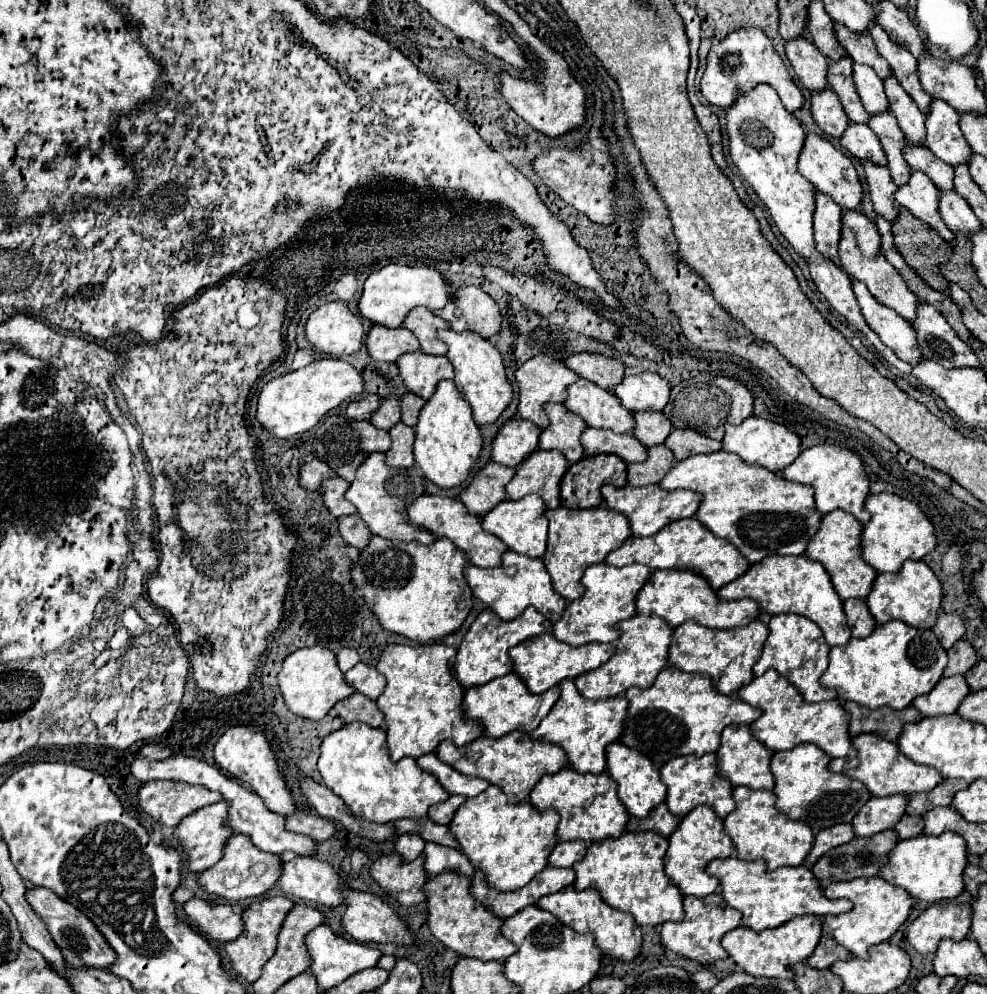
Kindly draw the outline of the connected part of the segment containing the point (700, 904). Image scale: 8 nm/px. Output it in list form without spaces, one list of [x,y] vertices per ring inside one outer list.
[[[714,893],[708,895],[704,899],[696,899],[696,897],[684,897],[684,911],[686,917],[680,923],[664,923],[662,925],[662,945],[682,957],[688,957],[692,961],[698,961],[702,965],[712,965],[720,959],[726,959],[728,953],[722,949],[720,939],[724,937],[724,933],[736,929],[742,921],[742,913],[728,907],[726,901]]]

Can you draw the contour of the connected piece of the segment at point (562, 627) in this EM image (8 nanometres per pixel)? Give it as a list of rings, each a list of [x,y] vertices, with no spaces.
[[[598,563],[588,567],[582,577],[582,585],[586,593],[566,607],[562,619],[554,625],[554,637],[574,647],[592,643],[592,641],[598,641],[598,643],[616,641],[620,635],[618,623],[622,619],[636,615],[636,595],[650,579],[650,575],[652,575],[652,569],[640,563],[626,565],[626,567],[612,567],[606,563]]]

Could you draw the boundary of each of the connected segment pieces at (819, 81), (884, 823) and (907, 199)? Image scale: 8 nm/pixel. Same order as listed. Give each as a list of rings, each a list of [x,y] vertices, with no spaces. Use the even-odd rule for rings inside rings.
[[[794,39],[786,43],[788,59],[800,79],[800,83],[810,91],[824,91],[828,87],[828,59],[814,49],[814,43],[808,39]]]
[[[872,797],[854,817],[852,825],[858,837],[872,837],[886,829],[894,829],[894,825],[906,813],[910,797]]]
[[[912,169],[912,177],[910,177],[908,185],[902,185],[896,191],[896,201],[902,207],[906,207],[914,217],[922,219],[932,229],[936,229],[942,239],[946,239],[950,245],[954,245],[954,241],[956,241],[954,233],[944,225],[944,221],[938,213],[940,191],[934,187],[930,177]]]

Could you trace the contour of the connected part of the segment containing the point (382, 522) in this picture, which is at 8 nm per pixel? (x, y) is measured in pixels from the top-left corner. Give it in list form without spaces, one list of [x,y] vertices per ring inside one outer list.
[[[372,453],[356,473],[354,483],[346,491],[346,499],[356,505],[358,515],[366,521],[370,531],[384,539],[400,539],[400,541],[420,541],[420,543],[434,543],[436,535],[424,531],[422,527],[410,525],[406,515],[406,505],[412,505],[420,495],[424,495],[424,475],[418,467],[402,469],[390,467],[384,461],[384,453]]]

